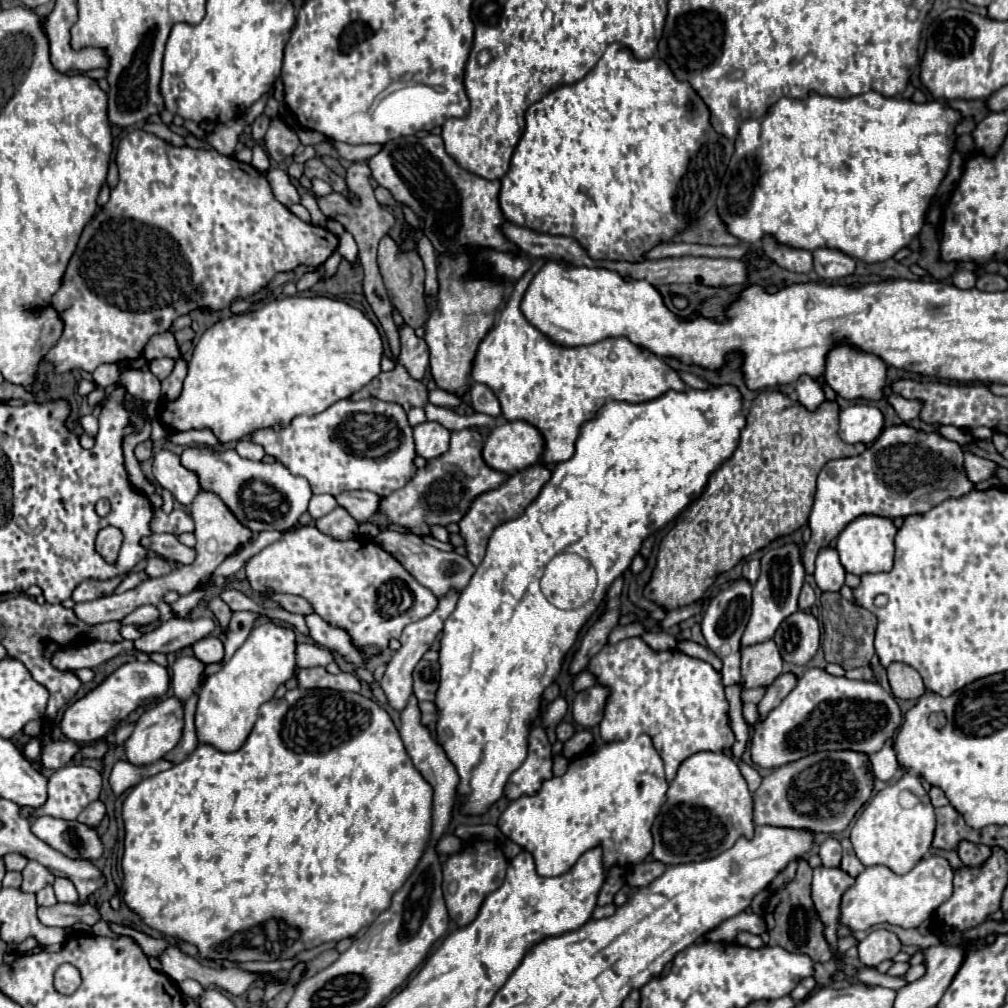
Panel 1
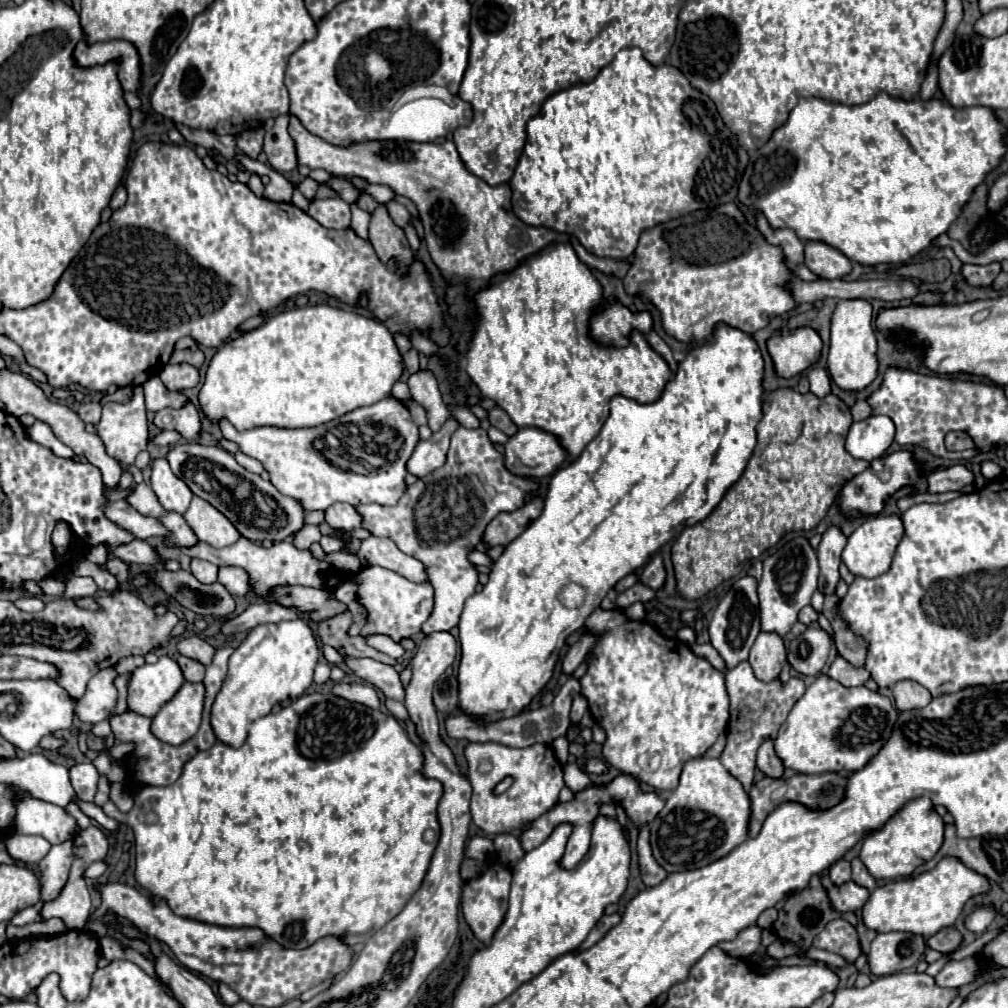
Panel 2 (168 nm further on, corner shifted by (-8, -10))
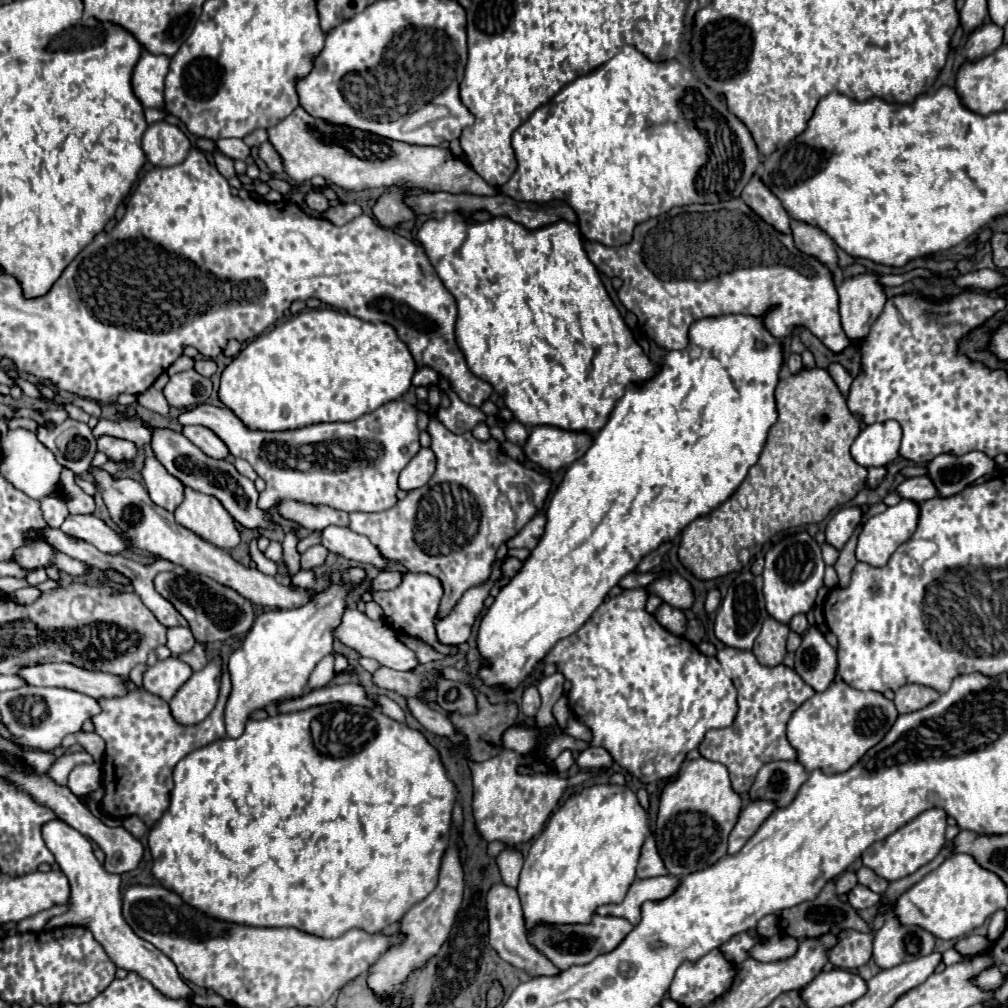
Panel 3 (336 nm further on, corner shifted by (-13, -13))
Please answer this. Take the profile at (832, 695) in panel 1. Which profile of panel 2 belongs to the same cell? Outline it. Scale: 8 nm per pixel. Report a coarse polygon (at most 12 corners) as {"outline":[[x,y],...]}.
{"outline":[[819,675],[779,727],[797,773],[859,771],[889,741],[887,695]]}

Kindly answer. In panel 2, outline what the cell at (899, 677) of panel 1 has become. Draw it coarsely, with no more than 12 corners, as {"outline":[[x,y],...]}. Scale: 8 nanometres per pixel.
{"outline":[[915,681],[893,687],[899,711],[919,709],[931,693]]}

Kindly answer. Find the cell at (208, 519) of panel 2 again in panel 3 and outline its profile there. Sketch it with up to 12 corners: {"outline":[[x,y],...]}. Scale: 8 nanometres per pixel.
{"outline":[[184,488],[174,518],[218,548],[240,542],[220,500]]}

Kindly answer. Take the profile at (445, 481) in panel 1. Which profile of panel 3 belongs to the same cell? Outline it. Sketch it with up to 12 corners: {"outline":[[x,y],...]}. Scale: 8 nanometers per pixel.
{"outline":[[430,420],[436,472],[348,528],[444,586],[488,580],[552,480]]}

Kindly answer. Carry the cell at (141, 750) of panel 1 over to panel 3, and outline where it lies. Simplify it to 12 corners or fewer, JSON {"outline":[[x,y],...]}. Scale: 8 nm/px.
{"outline":[[222,658],[208,660],[170,700],[180,724],[198,724],[218,700]]}

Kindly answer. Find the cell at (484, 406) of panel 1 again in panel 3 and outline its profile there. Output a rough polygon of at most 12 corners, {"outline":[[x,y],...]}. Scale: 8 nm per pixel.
{"outline":[[516,420],[504,428],[508,442],[524,446],[528,430]]}

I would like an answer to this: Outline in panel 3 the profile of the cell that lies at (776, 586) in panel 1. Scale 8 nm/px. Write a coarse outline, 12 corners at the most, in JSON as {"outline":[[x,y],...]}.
{"outline":[[808,532],[766,552],[764,600],[778,622],[808,612],[824,560]]}

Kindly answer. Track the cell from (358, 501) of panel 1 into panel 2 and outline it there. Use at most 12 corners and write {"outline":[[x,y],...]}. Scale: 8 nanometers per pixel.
{"outline":[[347,503],[331,505],[327,525],[343,531],[361,529],[363,519]]}

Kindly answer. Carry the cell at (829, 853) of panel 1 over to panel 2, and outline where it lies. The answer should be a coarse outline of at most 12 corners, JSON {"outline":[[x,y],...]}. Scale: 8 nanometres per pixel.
{"outline":[[845,859],[829,867],[835,885],[851,879],[851,865]]}

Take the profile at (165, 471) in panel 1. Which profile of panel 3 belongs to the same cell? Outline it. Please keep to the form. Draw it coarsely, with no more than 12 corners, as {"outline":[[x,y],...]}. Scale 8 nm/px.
{"outline":[[154,456],[140,474],[154,504],[174,512],[184,484]]}

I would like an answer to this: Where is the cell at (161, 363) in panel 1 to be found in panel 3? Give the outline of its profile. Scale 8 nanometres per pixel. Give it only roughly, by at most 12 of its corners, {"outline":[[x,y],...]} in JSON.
{"outline":[[196,370],[174,374],[164,388],[178,410],[204,404],[212,394],[210,378]]}

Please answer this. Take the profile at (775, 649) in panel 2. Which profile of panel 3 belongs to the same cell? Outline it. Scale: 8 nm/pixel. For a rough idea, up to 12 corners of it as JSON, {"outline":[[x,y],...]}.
{"outline":[[768,616],[752,648],[764,666],[778,666],[790,628]]}

